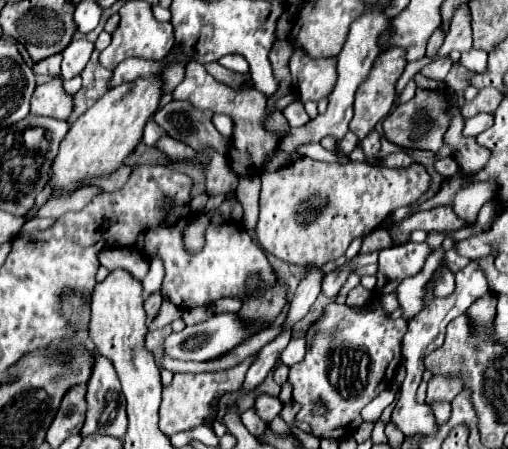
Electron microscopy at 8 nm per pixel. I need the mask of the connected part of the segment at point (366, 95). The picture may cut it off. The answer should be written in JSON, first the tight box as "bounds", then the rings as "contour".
{"bounds":[349,49,405,139],"contour":[[[389,49],[389,51],[381,53],[375,59],[373,69],[371,69],[367,81],[359,87],[359,91],[355,95],[355,107],[353,107],[355,115],[353,115],[351,123],[349,123],[349,129],[355,135],[359,135],[359,139],[363,139],[383,117],[387,117],[387,113],[389,113],[389,109],[391,109],[391,105],[395,101],[393,85],[399,79],[399,75],[403,73],[403,69],[405,69],[405,53],[401,49]]]}

